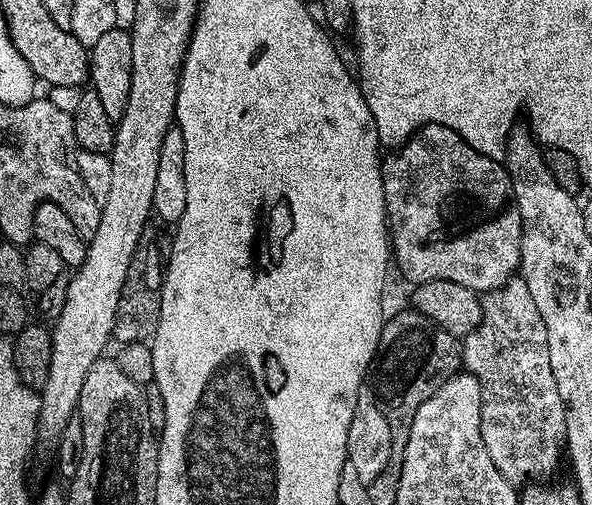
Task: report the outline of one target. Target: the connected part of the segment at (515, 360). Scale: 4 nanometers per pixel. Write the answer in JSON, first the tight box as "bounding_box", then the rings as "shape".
{"bounding_box":[462,280,568,486],"shape":[[[520,280],[509,281],[504,287],[487,293],[482,303],[486,309],[483,322],[475,332],[462,340],[462,364],[478,378],[485,395],[482,440],[486,442],[486,450],[502,475],[514,486],[520,486],[529,479],[528,472],[548,472],[555,466],[560,452],[562,456],[562,441],[568,430],[568,414],[549,364],[550,346],[546,322],[542,322],[542,314],[538,314],[538,306],[534,306],[534,298],[530,298],[527,284]]]}

